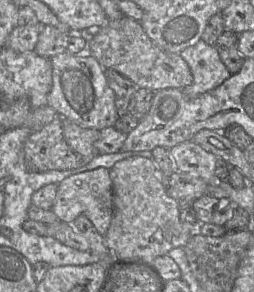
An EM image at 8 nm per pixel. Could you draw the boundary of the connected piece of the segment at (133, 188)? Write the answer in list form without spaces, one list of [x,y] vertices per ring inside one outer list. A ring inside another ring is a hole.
[[[142,156],[126,158],[115,163],[110,169],[113,193],[113,210],[111,221],[103,235],[106,245],[115,260],[138,260],[153,262],[156,257],[168,254],[174,248],[185,247],[196,231],[182,223],[181,207],[171,198],[165,188],[166,175],[159,169],[153,159]]]

